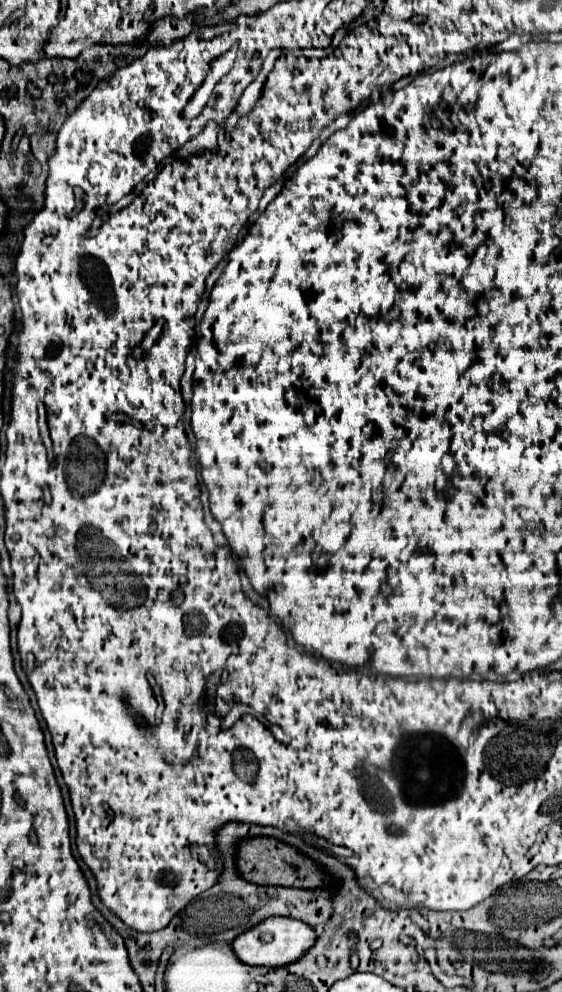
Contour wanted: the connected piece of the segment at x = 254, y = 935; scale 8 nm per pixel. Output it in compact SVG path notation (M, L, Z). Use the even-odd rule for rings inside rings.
M268 918L262 924L254 926L252 930L240 934L234 942L232 948L236 952L236 956L250 966L268 966L268 968L280 968L284 964L292 964L296 960L300 960L300 956L304 956L304 952L308 952L308 948L312 948L312 944L316 944L316 930L312 926L308 926L306 922L294 920L294 918Z

